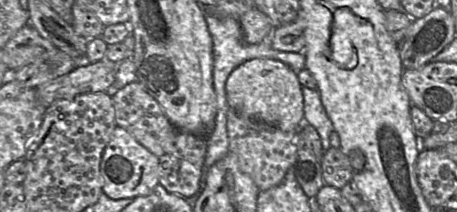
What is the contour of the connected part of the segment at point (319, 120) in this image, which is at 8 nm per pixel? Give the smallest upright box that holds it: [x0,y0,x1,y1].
[302,86,334,153]

